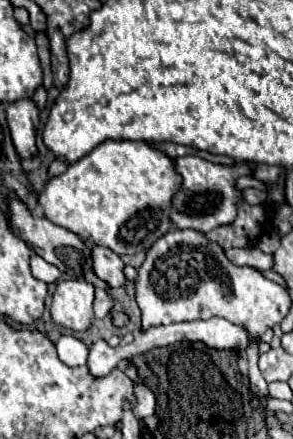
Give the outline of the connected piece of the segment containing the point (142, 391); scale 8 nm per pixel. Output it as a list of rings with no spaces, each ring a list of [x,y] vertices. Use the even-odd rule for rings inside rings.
[[[133,383],[133,395],[135,395],[135,401],[137,401],[135,409],[133,409],[133,415],[139,421],[153,415],[153,411],[155,411],[155,395],[145,385],[137,385],[137,383]]]

